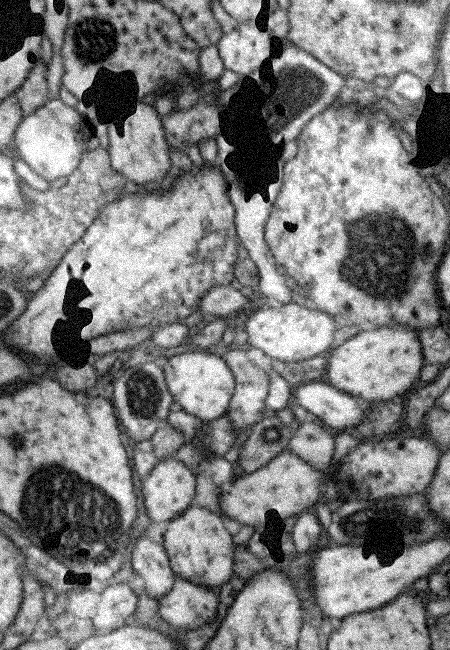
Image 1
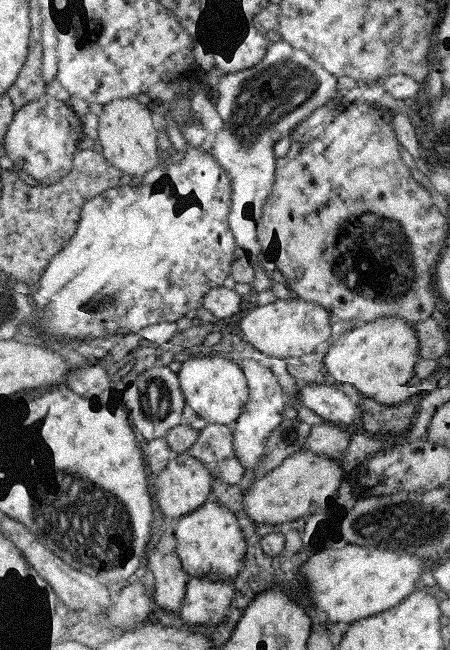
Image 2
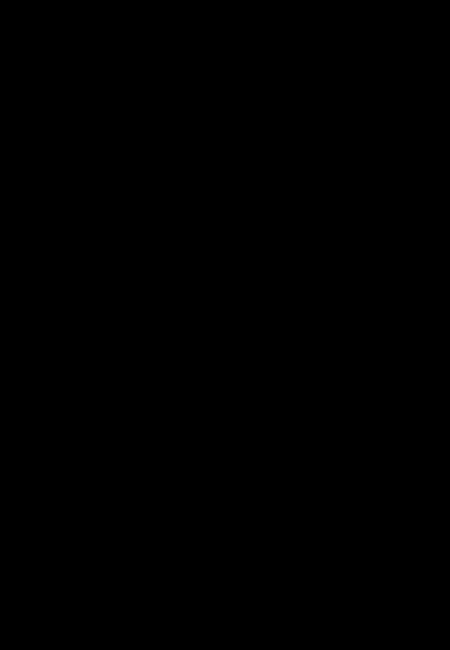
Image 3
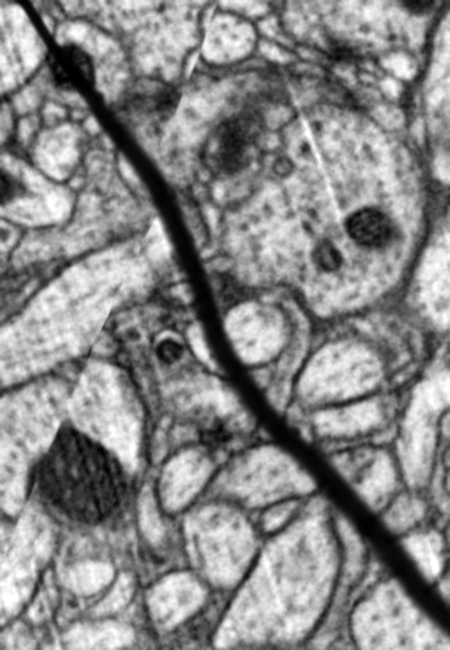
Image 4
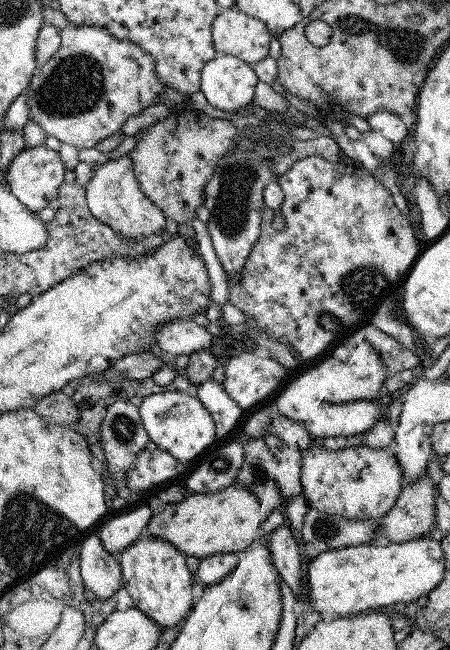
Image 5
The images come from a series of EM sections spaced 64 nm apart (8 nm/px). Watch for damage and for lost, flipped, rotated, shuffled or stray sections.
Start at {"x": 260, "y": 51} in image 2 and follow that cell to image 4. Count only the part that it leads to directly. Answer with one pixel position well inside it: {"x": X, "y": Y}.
{"x": 221, "y": 39}

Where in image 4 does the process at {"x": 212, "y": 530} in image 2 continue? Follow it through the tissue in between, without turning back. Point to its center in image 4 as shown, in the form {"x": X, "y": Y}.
{"x": 222, "y": 549}

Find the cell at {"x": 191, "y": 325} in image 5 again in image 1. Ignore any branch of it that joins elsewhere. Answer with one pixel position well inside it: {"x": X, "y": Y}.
{"x": 223, "y": 301}

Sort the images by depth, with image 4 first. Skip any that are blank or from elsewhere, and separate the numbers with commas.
4, 5, 1, 2

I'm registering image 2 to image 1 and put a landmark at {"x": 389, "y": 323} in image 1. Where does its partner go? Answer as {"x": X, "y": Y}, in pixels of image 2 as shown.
{"x": 380, "y": 321}

